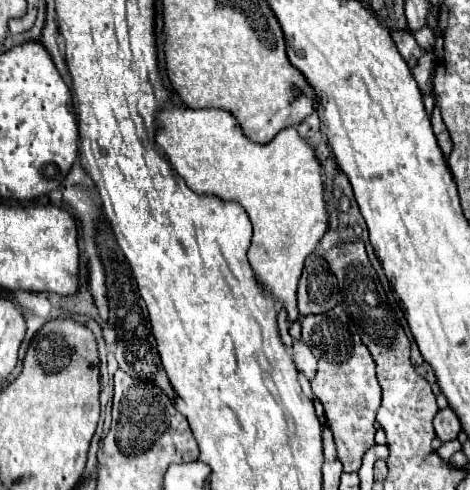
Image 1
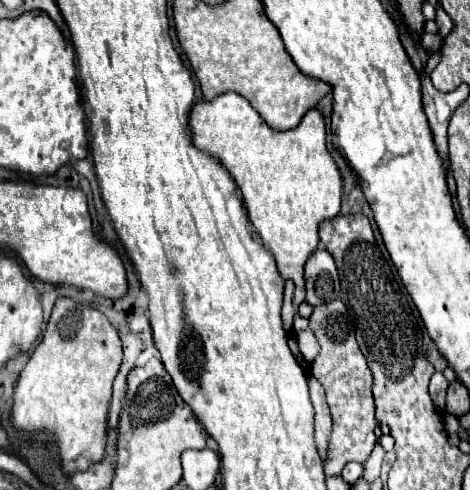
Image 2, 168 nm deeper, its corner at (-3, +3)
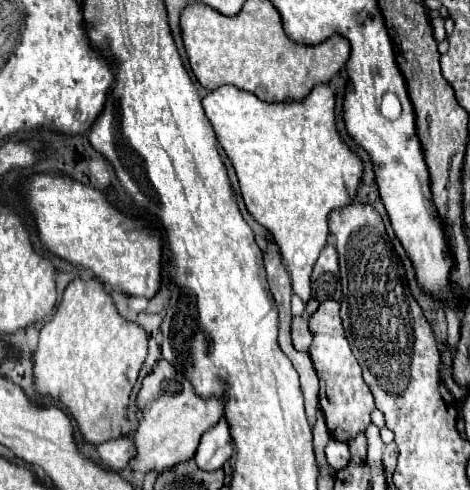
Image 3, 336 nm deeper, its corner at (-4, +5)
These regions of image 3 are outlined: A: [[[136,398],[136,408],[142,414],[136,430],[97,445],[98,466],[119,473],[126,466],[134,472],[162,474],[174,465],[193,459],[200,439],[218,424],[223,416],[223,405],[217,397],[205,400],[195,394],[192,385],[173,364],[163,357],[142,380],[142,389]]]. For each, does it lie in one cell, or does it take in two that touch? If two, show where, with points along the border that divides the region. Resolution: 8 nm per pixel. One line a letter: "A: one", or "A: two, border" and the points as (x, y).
A: two, border (130, 435), (134, 453), (128, 460), (127, 465)

